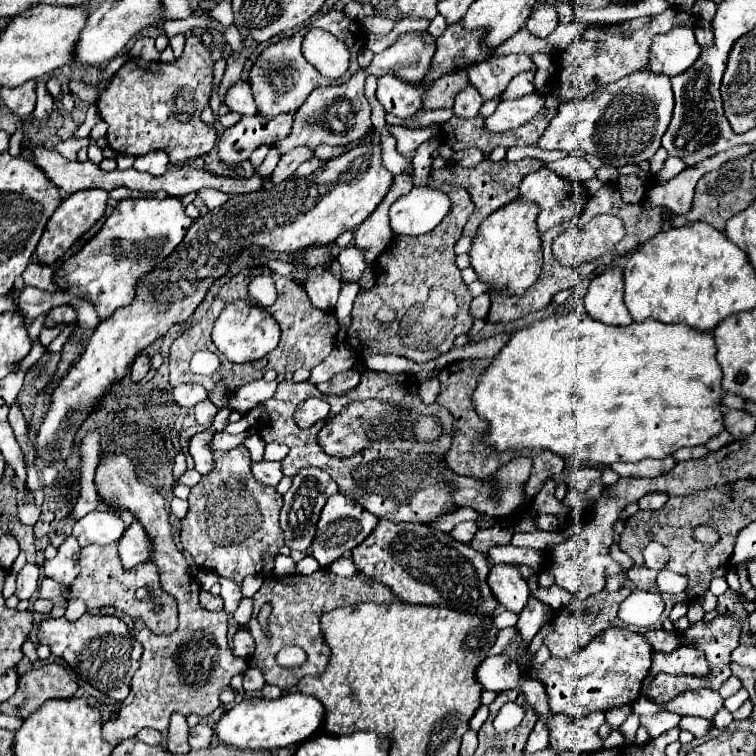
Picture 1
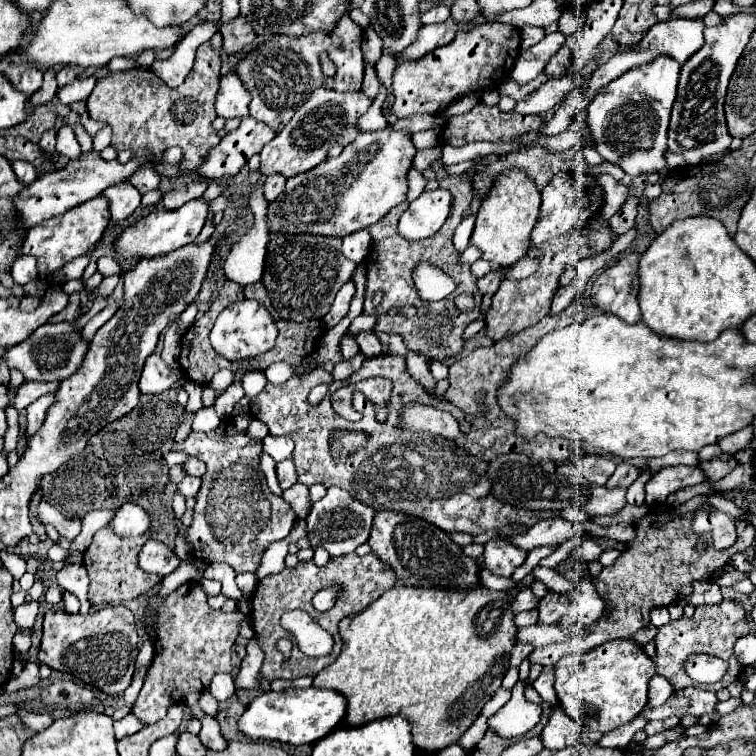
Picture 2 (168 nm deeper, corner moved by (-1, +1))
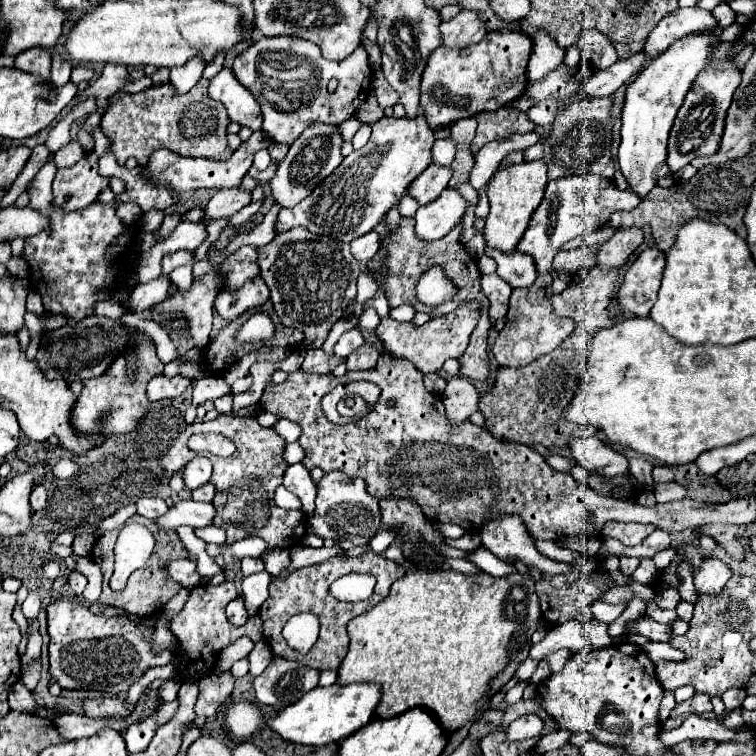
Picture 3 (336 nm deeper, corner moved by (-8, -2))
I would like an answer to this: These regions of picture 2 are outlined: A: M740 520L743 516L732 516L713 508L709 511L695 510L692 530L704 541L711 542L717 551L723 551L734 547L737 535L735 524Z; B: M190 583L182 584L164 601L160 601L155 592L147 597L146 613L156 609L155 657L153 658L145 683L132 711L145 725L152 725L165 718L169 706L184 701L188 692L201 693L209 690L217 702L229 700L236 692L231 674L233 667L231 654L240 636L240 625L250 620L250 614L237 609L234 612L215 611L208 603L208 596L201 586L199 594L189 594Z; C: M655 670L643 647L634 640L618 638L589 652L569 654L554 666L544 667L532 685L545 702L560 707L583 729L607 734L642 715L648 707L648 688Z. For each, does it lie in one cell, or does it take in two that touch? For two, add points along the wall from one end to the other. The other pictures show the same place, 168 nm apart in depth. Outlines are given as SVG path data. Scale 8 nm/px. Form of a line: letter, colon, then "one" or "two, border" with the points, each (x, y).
A: one
B: two, border (230, 673), (226, 671), (218, 672), (210, 680), (208, 689)
C: two, border (554, 666), (553, 686), (557, 705)

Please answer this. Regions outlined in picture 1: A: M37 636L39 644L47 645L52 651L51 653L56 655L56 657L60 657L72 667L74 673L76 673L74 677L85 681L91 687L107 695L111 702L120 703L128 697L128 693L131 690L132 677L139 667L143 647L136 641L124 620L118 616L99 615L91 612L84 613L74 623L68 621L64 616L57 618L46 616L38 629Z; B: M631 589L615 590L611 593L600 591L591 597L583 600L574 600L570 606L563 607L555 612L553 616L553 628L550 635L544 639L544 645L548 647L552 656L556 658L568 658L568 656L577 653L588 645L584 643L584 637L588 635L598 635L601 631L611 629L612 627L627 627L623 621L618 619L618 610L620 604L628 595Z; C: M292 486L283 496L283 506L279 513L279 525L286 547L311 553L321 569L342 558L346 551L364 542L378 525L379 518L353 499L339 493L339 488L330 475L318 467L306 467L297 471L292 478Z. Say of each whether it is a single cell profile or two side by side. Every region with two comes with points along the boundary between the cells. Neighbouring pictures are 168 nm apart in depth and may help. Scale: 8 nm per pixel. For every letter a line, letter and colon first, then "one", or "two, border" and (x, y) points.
A: one
B: one
C: two, border (338, 493), (336, 492), (321, 508), (316, 520), (316, 530), (310, 552)

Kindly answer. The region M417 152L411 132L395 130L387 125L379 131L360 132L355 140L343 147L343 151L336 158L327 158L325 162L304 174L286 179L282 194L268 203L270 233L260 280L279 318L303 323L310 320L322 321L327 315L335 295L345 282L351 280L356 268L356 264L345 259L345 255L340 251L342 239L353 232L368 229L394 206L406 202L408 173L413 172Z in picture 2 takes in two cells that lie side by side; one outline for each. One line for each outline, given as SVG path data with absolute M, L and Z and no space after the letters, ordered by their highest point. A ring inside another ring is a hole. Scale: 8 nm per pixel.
M387 125L379 131L360 132L336 158L327 158L304 174L286 179L282 194L268 203L270 233L307 233L343 239L368 229L394 206L406 202L408 173L413 172L417 152L408 130L395 130Z
M269 233L265 266L260 280L265 286L271 304L279 318L303 323L322 321L329 312L335 295L345 282L351 280L356 264L345 259L340 251L339 237L307 233Z

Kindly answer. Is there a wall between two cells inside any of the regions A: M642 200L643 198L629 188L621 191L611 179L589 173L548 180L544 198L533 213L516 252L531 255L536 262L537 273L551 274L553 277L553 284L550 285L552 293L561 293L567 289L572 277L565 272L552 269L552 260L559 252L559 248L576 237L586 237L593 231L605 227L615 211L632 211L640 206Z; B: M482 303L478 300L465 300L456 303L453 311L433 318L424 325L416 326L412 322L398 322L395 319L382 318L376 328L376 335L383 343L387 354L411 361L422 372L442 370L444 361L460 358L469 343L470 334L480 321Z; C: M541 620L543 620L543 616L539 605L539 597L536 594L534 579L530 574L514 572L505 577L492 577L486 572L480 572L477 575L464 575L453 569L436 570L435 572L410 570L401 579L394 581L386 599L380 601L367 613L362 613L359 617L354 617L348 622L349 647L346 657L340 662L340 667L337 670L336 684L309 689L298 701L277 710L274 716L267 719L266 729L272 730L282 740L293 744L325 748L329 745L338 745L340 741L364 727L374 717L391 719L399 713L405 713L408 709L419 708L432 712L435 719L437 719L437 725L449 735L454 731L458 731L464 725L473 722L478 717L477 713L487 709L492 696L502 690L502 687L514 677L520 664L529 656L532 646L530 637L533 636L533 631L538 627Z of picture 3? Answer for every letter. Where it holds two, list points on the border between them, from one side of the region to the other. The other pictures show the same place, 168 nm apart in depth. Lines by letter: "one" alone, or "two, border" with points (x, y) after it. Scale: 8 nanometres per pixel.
A: one
B: one
C: two, border (336, 684), (345, 685), (351, 682), (375, 683), (380, 693), (374, 708), (375, 716)

